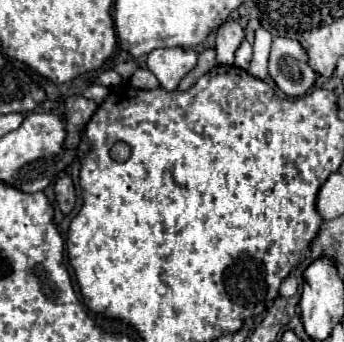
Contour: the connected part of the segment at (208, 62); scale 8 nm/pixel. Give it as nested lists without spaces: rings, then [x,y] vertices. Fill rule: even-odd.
[[[205,49],[201,55],[199,55],[199,61],[197,65],[181,79],[179,83],[179,89],[189,89],[201,75],[209,73],[213,67],[217,65],[217,59],[215,59],[215,49]]]

